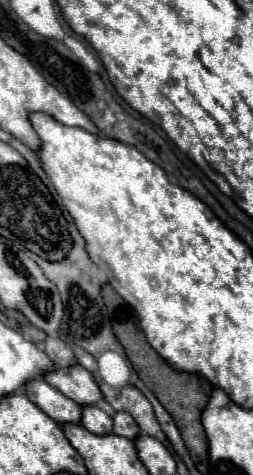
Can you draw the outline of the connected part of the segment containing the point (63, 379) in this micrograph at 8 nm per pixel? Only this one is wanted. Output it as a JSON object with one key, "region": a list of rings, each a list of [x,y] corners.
{"region":[[[78,364],[70,366],[70,368],[56,368],[54,372],[46,374],[46,382],[80,406],[96,404],[104,398],[94,376]]]}

